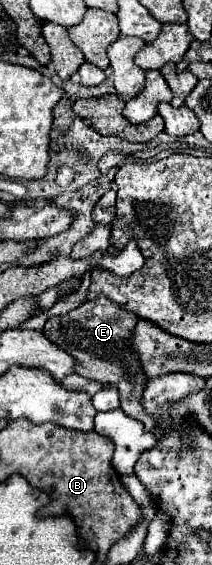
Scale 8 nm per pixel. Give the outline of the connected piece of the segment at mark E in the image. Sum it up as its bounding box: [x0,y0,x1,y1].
[45,296,155,430]

